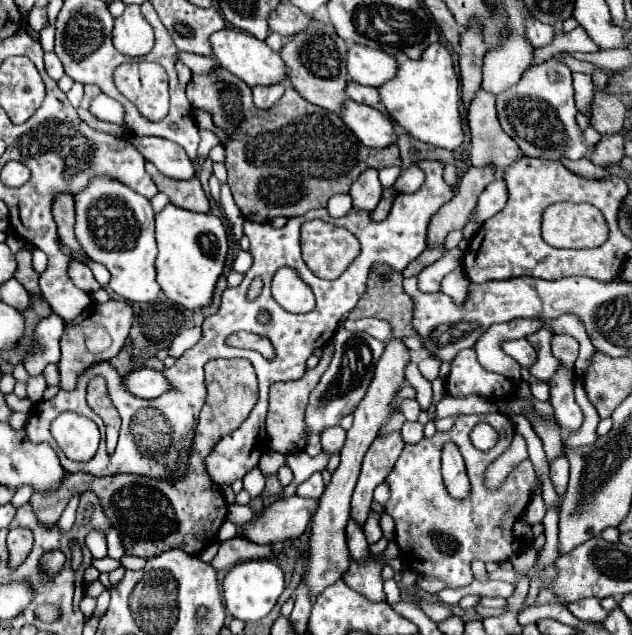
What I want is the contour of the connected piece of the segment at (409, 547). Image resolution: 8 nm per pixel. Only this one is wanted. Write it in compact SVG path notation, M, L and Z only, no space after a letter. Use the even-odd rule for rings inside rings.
M462 415L456 419L450 431L438 433L430 439L424 437L420 443L406 445L402 449L394 469L384 479L384 483L388 483L390 487L386 513L394 517L394 523L398 523L396 543L400 547L400 559L406 561L406 565L412 571L420 575L436 575L438 579L444 579L448 587L464 587L474 581L470 569L470 563L474 559L482 559L484 563L500 563L518 553L520 539L514 535L512 525L520 519L522 511L528 505L528 499L532 497L532 487L536 483L534 465L529 459L524 460L524 463L516 467L516 471L512 471L512 475L506 479L504 487L500 487L500 491L494 493L484 491L482 481L488 463L492 463L492 459L496 459L508 449L508 445L512 443L512 435L514 425L508 415ZM480 421L490 423L500 433L496 447L492 447L490 451L478 451L468 437L472 427ZM446 441L454 441L466 461L466 471L470 479L470 493L466 499L450 497L442 481L440 453Z

